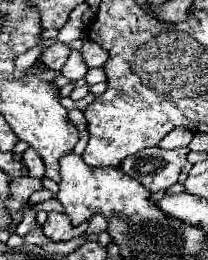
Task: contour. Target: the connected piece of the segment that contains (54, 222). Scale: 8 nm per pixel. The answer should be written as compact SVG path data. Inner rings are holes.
M51 211L51 213L47 215L45 225L43 225L43 233L45 233L49 239L53 239L53 241L69 241L69 239L73 239L73 237L83 235L83 233L87 231L87 227L89 227L89 221L73 227L65 213L55 213L55 211Z

